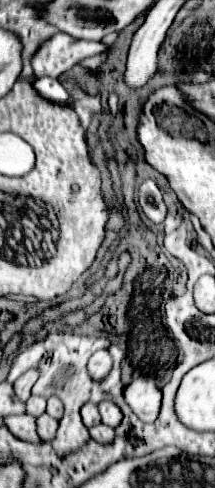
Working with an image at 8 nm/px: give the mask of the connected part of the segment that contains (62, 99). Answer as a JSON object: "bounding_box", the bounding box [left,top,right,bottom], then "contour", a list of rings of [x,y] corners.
{"bounding_box":[34,77,68,105],"contour":[[[40,77],[40,79],[34,81],[34,89],[42,99],[46,99],[50,103],[56,103],[56,105],[66,105],[68,103],[68,93],[58,79]]]}

